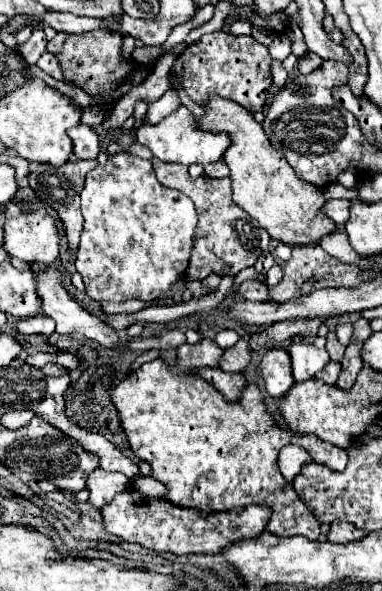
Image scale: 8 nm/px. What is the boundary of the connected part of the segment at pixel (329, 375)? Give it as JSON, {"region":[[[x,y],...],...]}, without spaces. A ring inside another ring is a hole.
{"region":[[[330,361],[328,366],[324,370],[320,370],[316,376],[320,380],[324,380],[326,384],[334,386],[338,380],[338,377],[341,372],[341,364],[339,362]]]}

